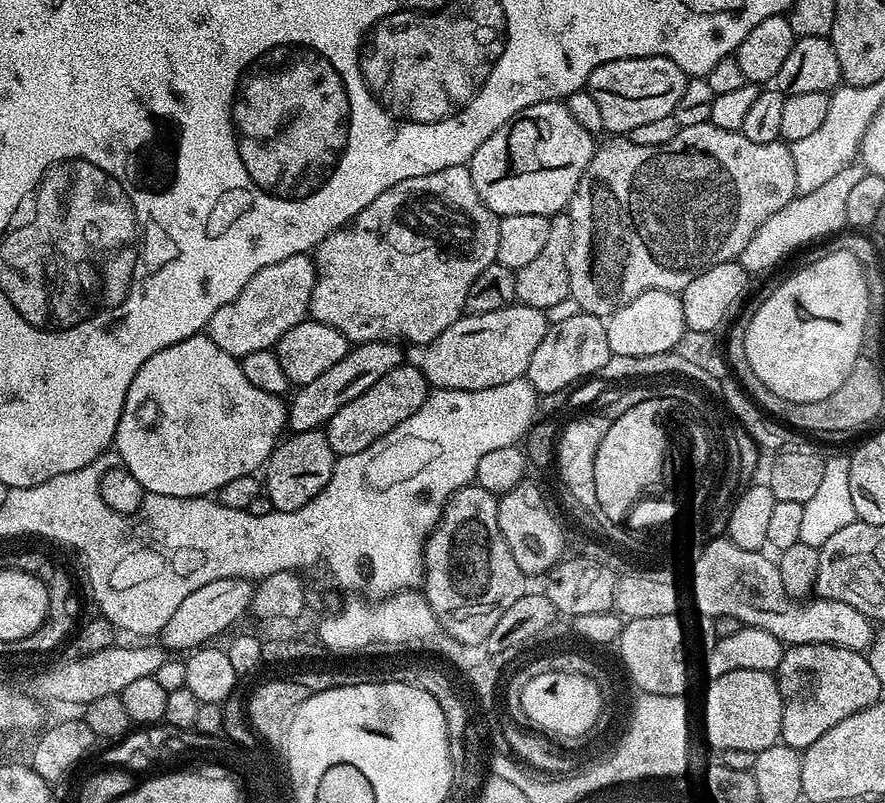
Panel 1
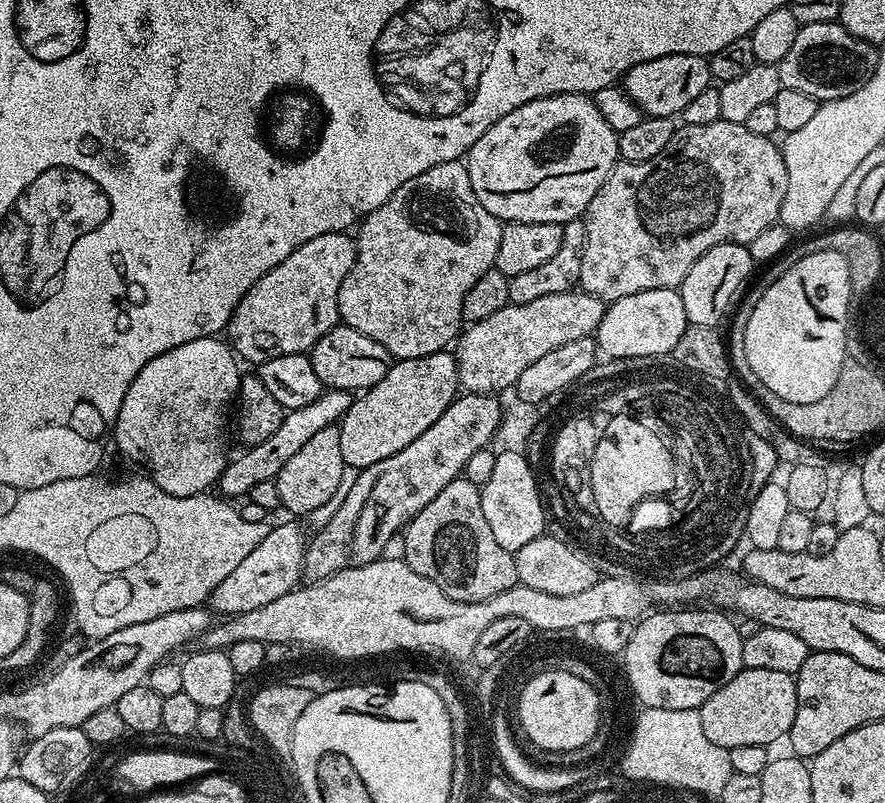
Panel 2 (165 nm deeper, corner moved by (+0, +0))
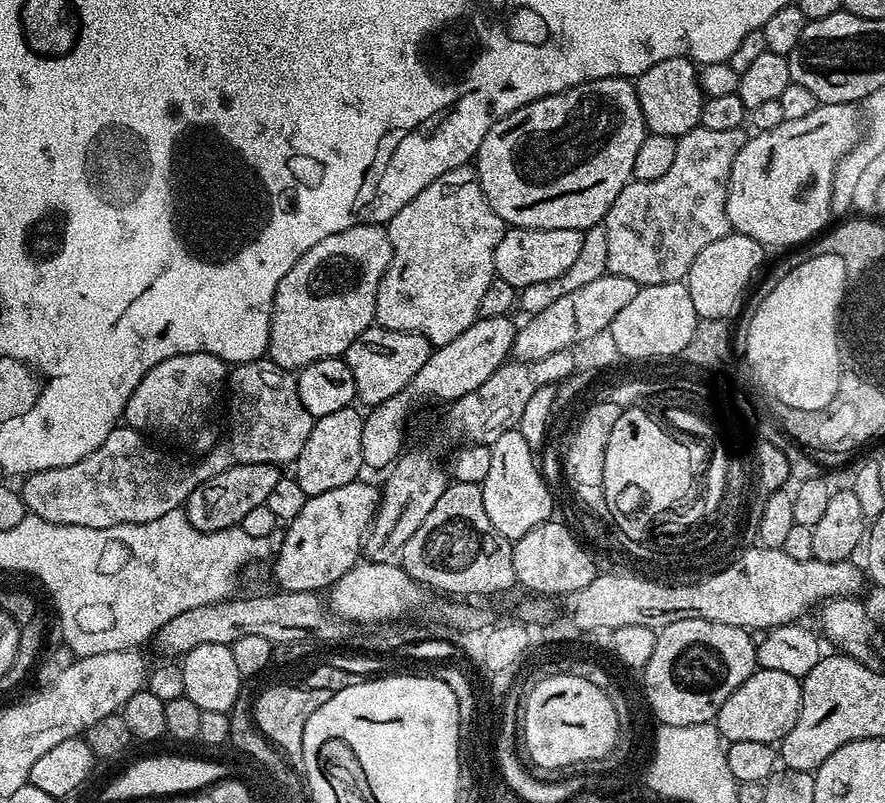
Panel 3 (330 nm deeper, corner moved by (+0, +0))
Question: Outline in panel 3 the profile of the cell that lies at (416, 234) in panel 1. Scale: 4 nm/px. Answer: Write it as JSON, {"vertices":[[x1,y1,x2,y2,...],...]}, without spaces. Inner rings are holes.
{"vertices":[[475,167,452,168,434,178,386,225,392,261,380,279,375,323,422,334,433,346,454,342,480,315,478,302,496,276,494,249,506,225,488,205]]}

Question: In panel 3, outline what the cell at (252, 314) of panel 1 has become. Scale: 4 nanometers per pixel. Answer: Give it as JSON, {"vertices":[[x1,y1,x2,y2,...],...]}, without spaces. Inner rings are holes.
{"vertices":[[355,224,330,238,322,238,318,246,310,246,298,262,278,282,272,299,272,321,268,330,267,359,273,360,285,370,299,370,307,364,331,356,343,357,344,351,367,328,373,327,376,319,376,295,380,279,392,261,392,247,387,227,379,224]]}

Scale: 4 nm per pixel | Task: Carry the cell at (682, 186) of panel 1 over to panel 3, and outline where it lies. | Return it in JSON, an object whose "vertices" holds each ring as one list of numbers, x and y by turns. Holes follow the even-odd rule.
{"vertices":[[695,128,679,137,676,141,678,154,674,154,674,162,670,171,662,174,662,178,654,178,654,182,629,180,628,185,614,198,610,210,602,221,602,234,606,238,606,268,611,275,630,278,638,285,675,284,683,281,688,275,690,266,710,242,718,242,718,238,729,235,728,211,728,179,734,166,734,158,738,150,742,150,746,139,744,128,734,130,706,130]]}

